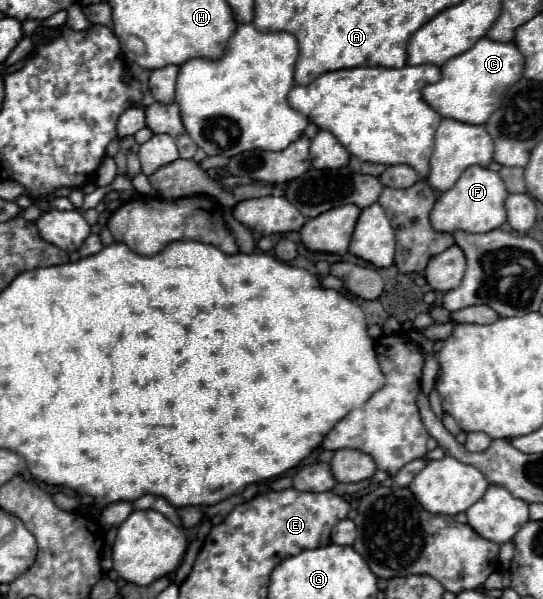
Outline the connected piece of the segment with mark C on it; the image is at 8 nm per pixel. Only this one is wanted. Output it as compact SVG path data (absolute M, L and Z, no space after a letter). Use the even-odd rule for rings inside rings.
M489 37L479 39L469 51L449 59L441 71L441 81L423 89L423 99L441 115L471 125L483 125L495 109L499 109L507 89L515 85L523 75L525 59L515 43L501 43Z

